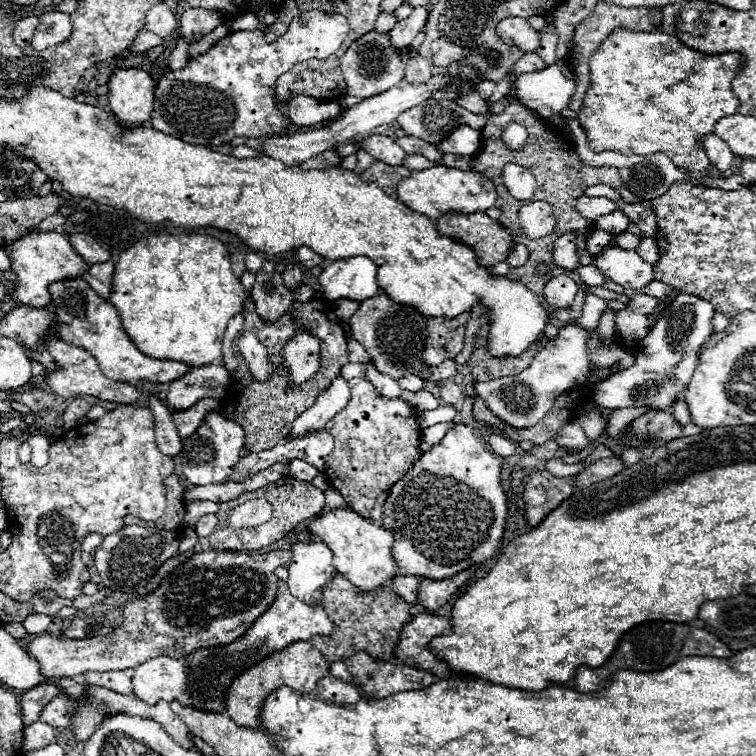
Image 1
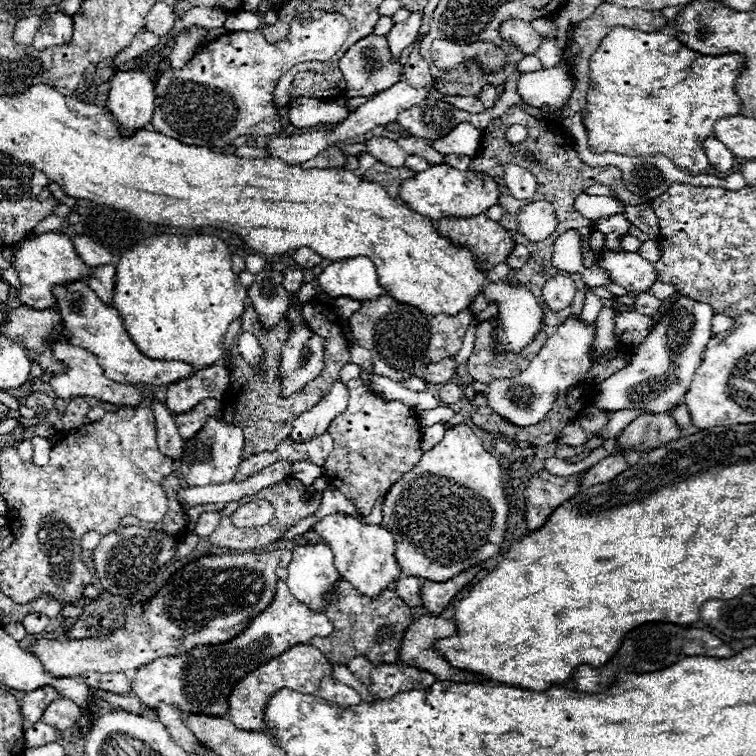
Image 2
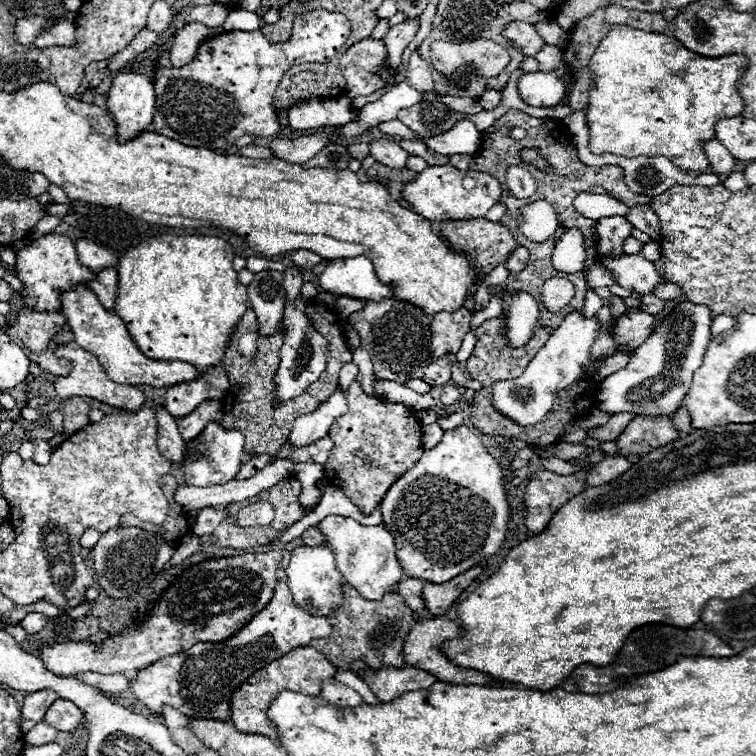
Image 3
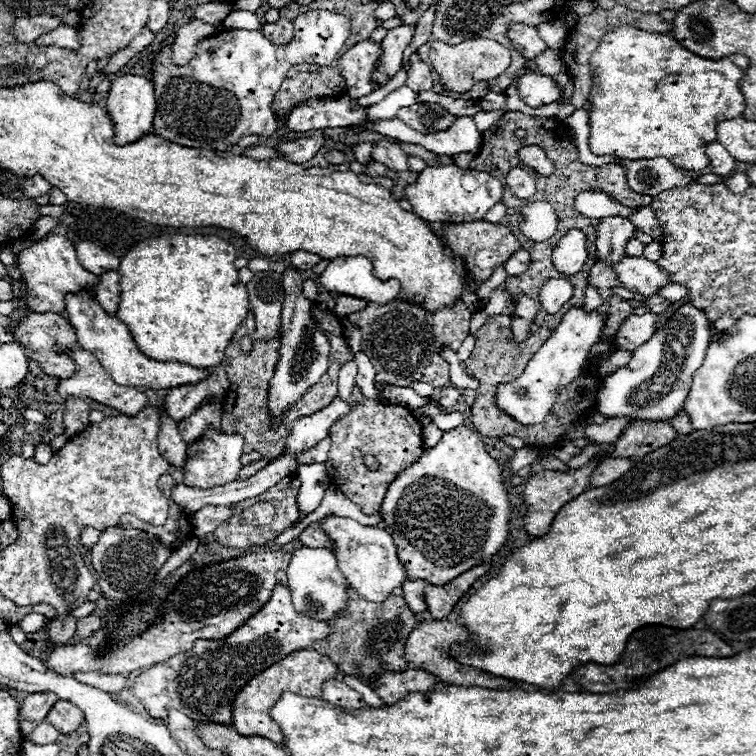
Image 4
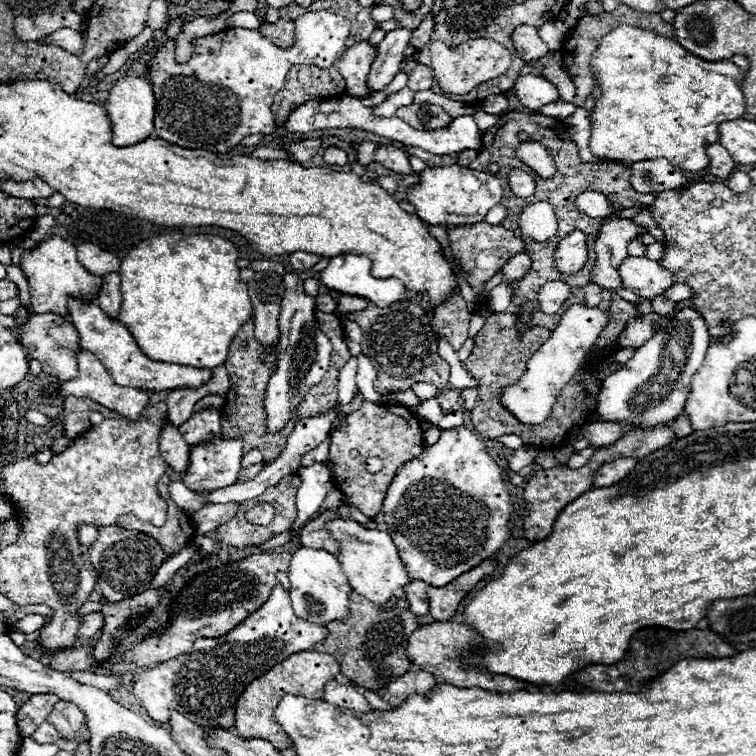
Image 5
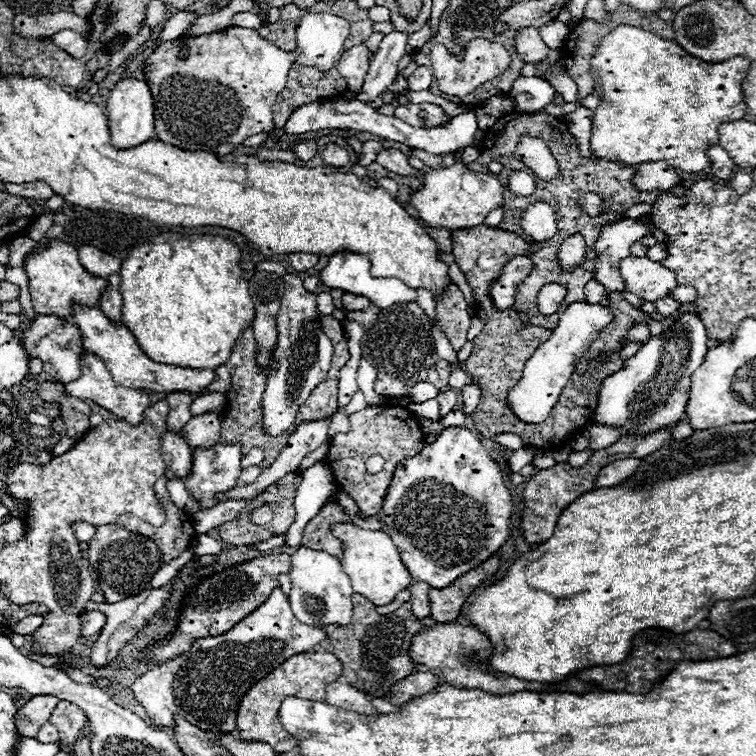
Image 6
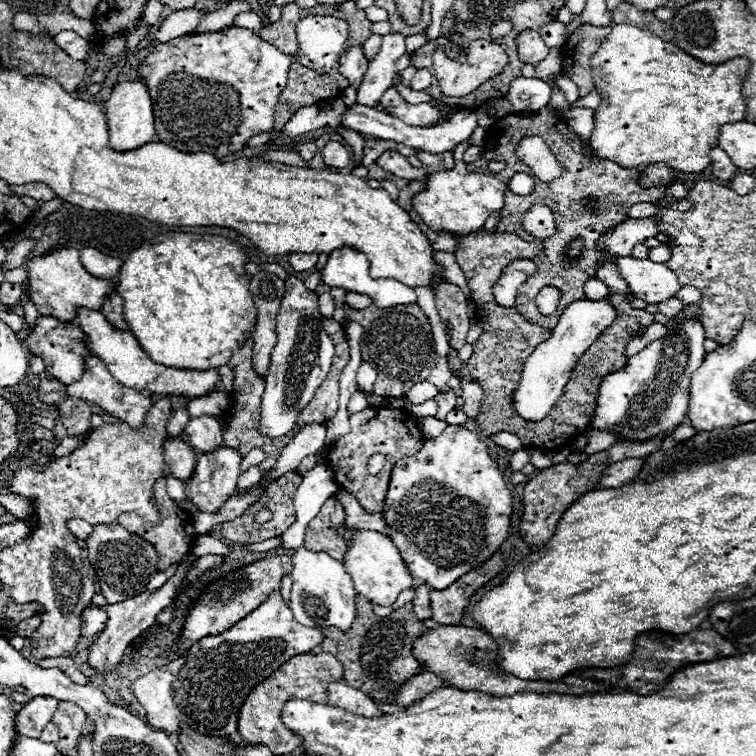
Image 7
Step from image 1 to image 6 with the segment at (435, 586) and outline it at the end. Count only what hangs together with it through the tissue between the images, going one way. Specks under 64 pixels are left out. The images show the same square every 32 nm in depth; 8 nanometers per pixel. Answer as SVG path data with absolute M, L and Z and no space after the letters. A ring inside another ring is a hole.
M494 554L492 558L488 558L486 562L482 562L478 568L466 572L466 576L460 576L458 580L454 580L454 584L448 584L446 588L430 588L428 590L428 600L430 600L430 616L438 622L454 622L456 616L460 614L462 604L466 602L466 598L472 594L472 590L484 582L486 578L490 578L500 566L498 556Z

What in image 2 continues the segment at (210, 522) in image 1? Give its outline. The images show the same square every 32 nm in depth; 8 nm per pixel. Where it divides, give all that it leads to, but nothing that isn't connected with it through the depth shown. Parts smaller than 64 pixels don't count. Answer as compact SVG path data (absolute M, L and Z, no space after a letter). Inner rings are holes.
M204 512L200 518L198 518L198 522L196 522L196 526L194 526L194 532L202 538L202 536L210 536L212 532L214 532L214 528L218 526L218 522L220 522L220 514L218 512Z

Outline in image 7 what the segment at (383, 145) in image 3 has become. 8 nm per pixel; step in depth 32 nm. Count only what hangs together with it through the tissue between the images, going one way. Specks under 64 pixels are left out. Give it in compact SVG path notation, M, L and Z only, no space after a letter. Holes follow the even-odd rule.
M386 150L380 154L380 158L376 160L376 164L380 164L386 172L392 172L400 178L406 180L424 180L426 178L426 168L414 168L408 164L406 156L402 156L396 150Z

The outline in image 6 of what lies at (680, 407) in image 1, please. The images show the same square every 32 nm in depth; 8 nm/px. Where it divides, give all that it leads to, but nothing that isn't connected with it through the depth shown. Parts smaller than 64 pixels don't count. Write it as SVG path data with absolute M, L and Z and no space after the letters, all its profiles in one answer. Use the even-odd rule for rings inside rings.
M680 420L680 424L674 424L674 426L672 426L672 436L674 436L676 440L688 438L688 436L692 436L692 434L694 434L694 428L690 426L688 420Z

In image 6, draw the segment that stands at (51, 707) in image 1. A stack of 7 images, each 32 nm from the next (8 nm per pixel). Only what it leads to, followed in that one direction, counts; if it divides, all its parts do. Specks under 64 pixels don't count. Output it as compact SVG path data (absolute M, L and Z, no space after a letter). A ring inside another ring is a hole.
M58 702L52 716L50 724L54 724L60 732L60 740L64 744L74 744L80 730L86 726L86 714L72 702Z

